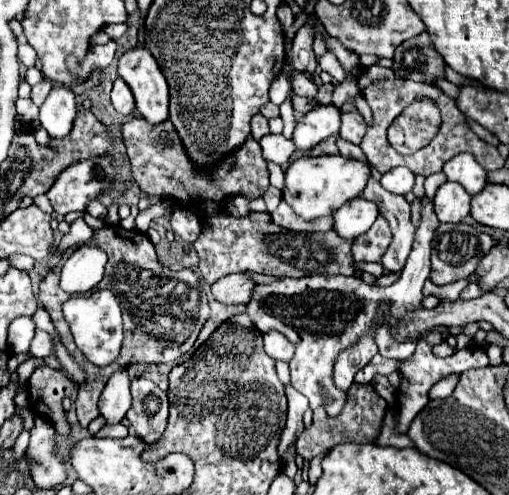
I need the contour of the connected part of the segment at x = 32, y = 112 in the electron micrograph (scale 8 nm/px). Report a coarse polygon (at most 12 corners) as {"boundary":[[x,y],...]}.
{"boundary":[[18,98],[16,111],[32,128],[40,127],[39,108]]}

